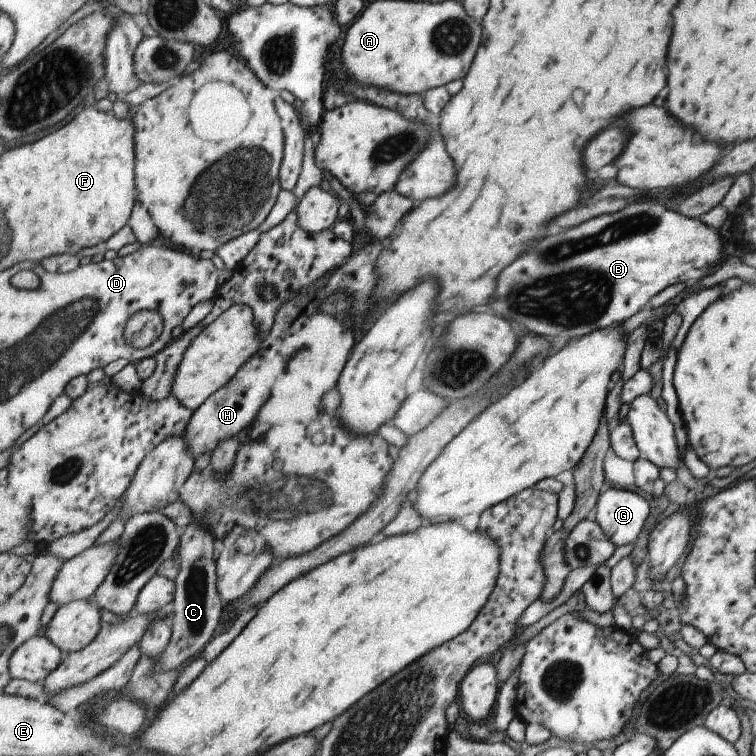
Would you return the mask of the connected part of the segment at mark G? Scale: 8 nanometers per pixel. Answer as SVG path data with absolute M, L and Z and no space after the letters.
M611 488L599 497L595 520L617 545L634 543L651 514L643 496L631 490Z

